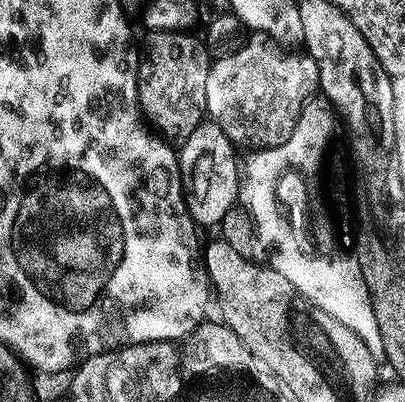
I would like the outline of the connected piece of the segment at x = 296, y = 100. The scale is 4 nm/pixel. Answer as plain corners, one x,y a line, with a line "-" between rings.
250,33
233,53
226,53
209,68
205,108
208,117
221,126
230,142
238,147
268,148
283,144
295,132
303,104
319,90
319,68
307,52
296,54
266,34

